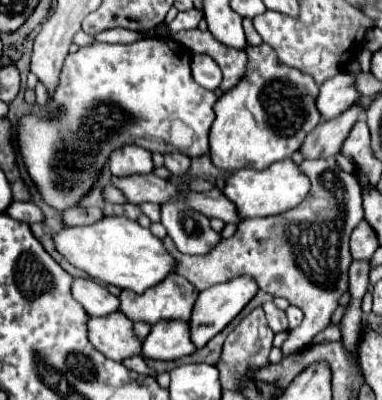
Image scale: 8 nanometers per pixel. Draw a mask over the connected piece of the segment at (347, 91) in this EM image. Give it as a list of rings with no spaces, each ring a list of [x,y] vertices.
[[[338,73],[336,77],[320,85],[316,107],[322,119],[334,119],[344,113],[352,103],[358,101],[358,91],[354,89],[354,79],[348,73]]]

